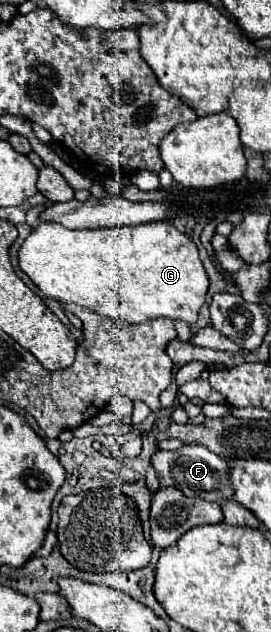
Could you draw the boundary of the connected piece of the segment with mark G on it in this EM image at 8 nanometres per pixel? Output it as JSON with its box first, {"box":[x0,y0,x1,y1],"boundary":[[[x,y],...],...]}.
{"box":[18,221,208,325],"boundary":[[[42,221],[22,243],[18,261],[20,269],[40,287],[46,297],[88,307],[100,315],[120,321],[150,321],[158,317],[170,317],[192,325],[198,319],[198,311],[204,305],[208,291],[208,277],[198,259],[196,245],[188,235],[180,233],[168,221],[104,229],[68,229],[56,221]]]}

